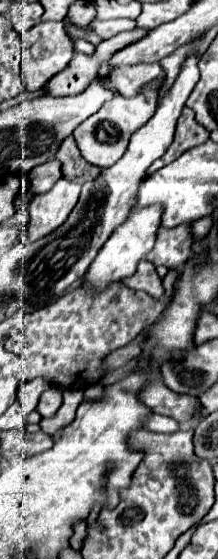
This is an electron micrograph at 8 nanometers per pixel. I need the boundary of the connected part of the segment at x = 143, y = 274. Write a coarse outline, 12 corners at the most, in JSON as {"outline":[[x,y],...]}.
{"outline":[[148,260],[122,282],[152,298],[162,298],[162,280]]}

